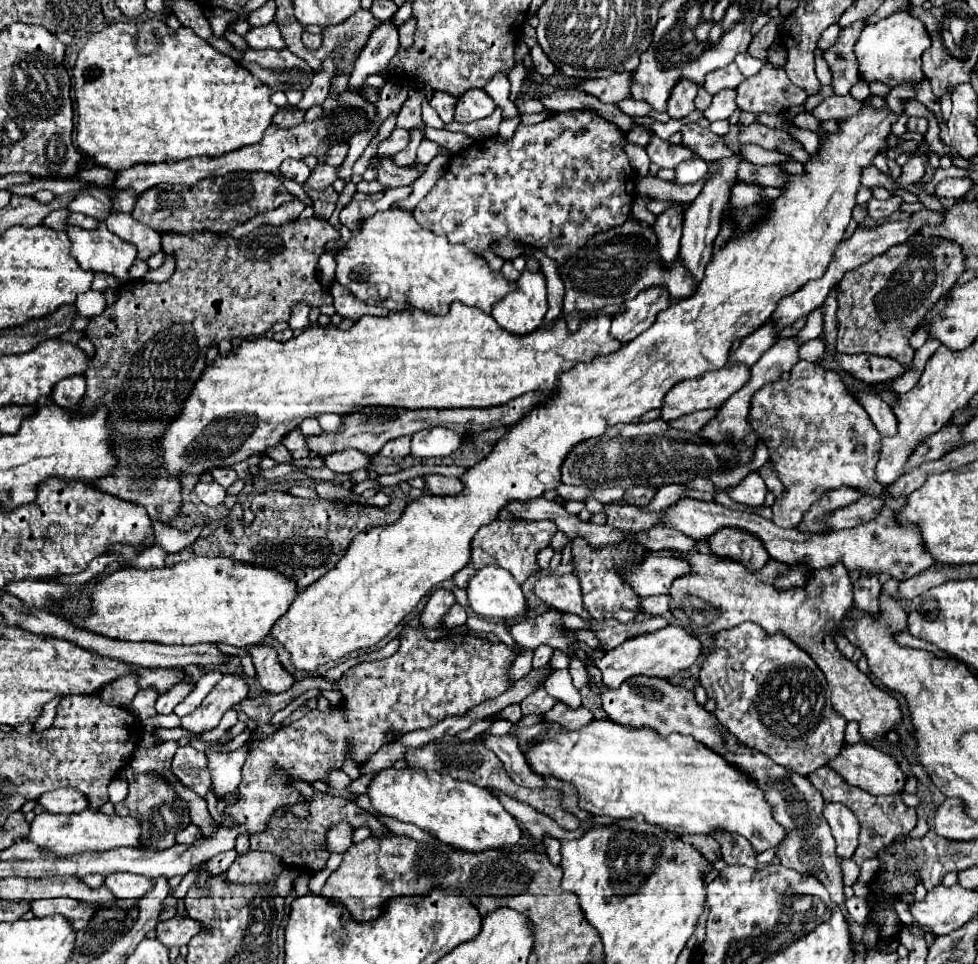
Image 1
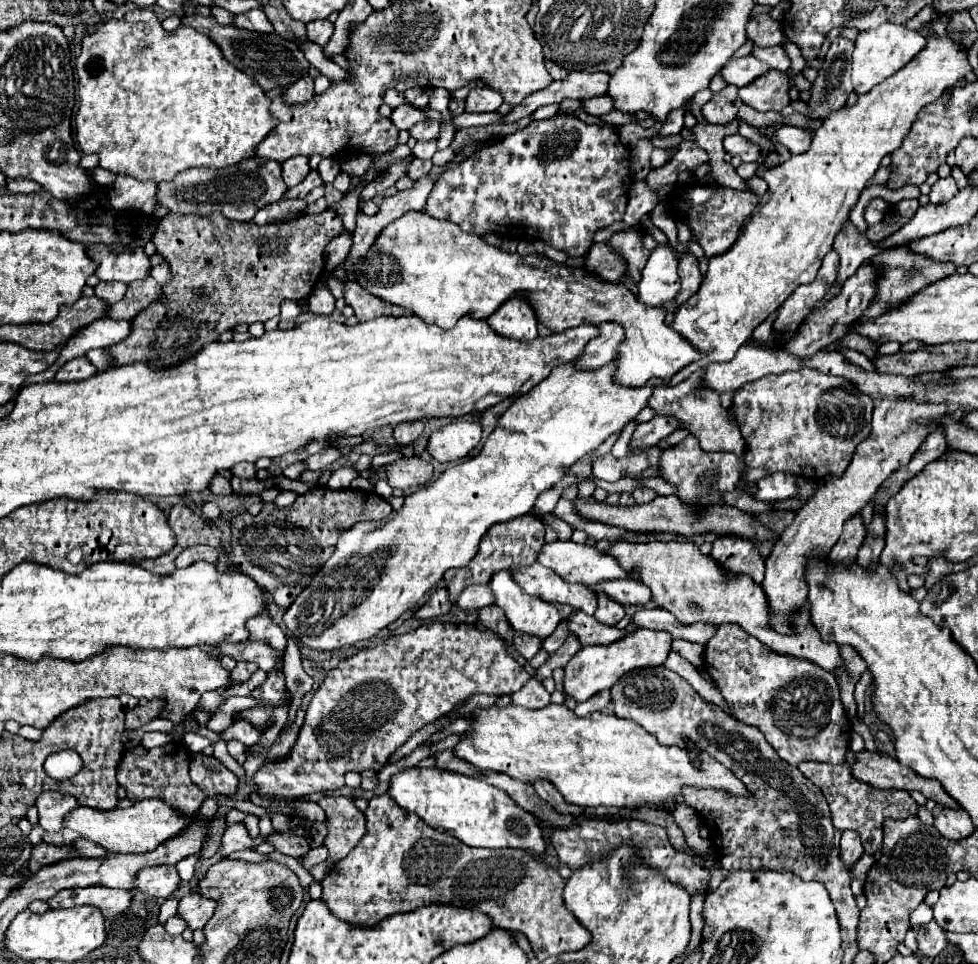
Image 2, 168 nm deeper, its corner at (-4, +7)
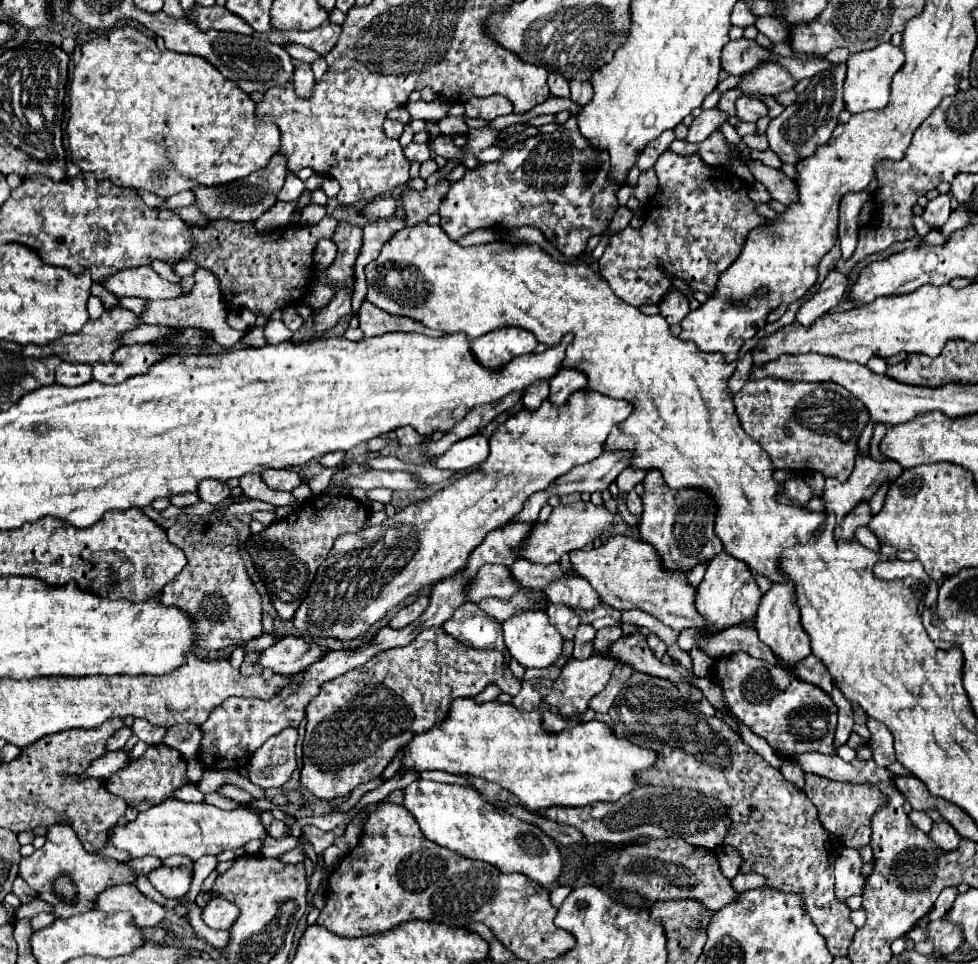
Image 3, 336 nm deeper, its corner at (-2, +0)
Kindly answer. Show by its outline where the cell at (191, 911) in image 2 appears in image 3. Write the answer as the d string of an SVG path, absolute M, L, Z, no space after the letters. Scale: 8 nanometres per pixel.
M210 899L202 919L210 929L230 929L238 919L238 907L226 899Z

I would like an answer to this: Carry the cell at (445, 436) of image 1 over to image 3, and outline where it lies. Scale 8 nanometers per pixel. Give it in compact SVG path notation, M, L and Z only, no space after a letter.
M472 435L454 443L448 453L434 459L432 463L436 463L436 467L440 469L466 471L470 467L476 469L488 457L488 453L490 453L488 439L484 435Z

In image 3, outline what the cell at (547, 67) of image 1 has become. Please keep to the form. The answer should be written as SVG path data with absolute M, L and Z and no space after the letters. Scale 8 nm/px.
M550 73L548 75L548 85L550 85L550 95L552 97L570 97L570 89L568 89L568 79L558 75L558 73Z

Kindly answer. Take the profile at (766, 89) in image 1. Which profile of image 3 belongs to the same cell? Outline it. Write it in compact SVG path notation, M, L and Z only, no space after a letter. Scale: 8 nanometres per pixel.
M740 97L736 101L736 117L740 121L758 121L764 115L768 115L768 107L760 99Z

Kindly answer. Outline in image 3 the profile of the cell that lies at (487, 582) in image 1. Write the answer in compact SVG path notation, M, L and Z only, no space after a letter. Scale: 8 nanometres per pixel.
M524 611L516 617L510 617L502 623L504 627L504 641L510 655L524 667L524 669L546 669L562 655L562 635L556 627L550 625L548 615L544 611Z

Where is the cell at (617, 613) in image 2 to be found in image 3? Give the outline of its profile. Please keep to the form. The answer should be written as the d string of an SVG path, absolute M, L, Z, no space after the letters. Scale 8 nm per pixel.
M604 627L600 631L596 631L596 639L594 639L594 649L598 655L608 655L610 647L614 641L618 641L622 637L622 629L616 627Z

